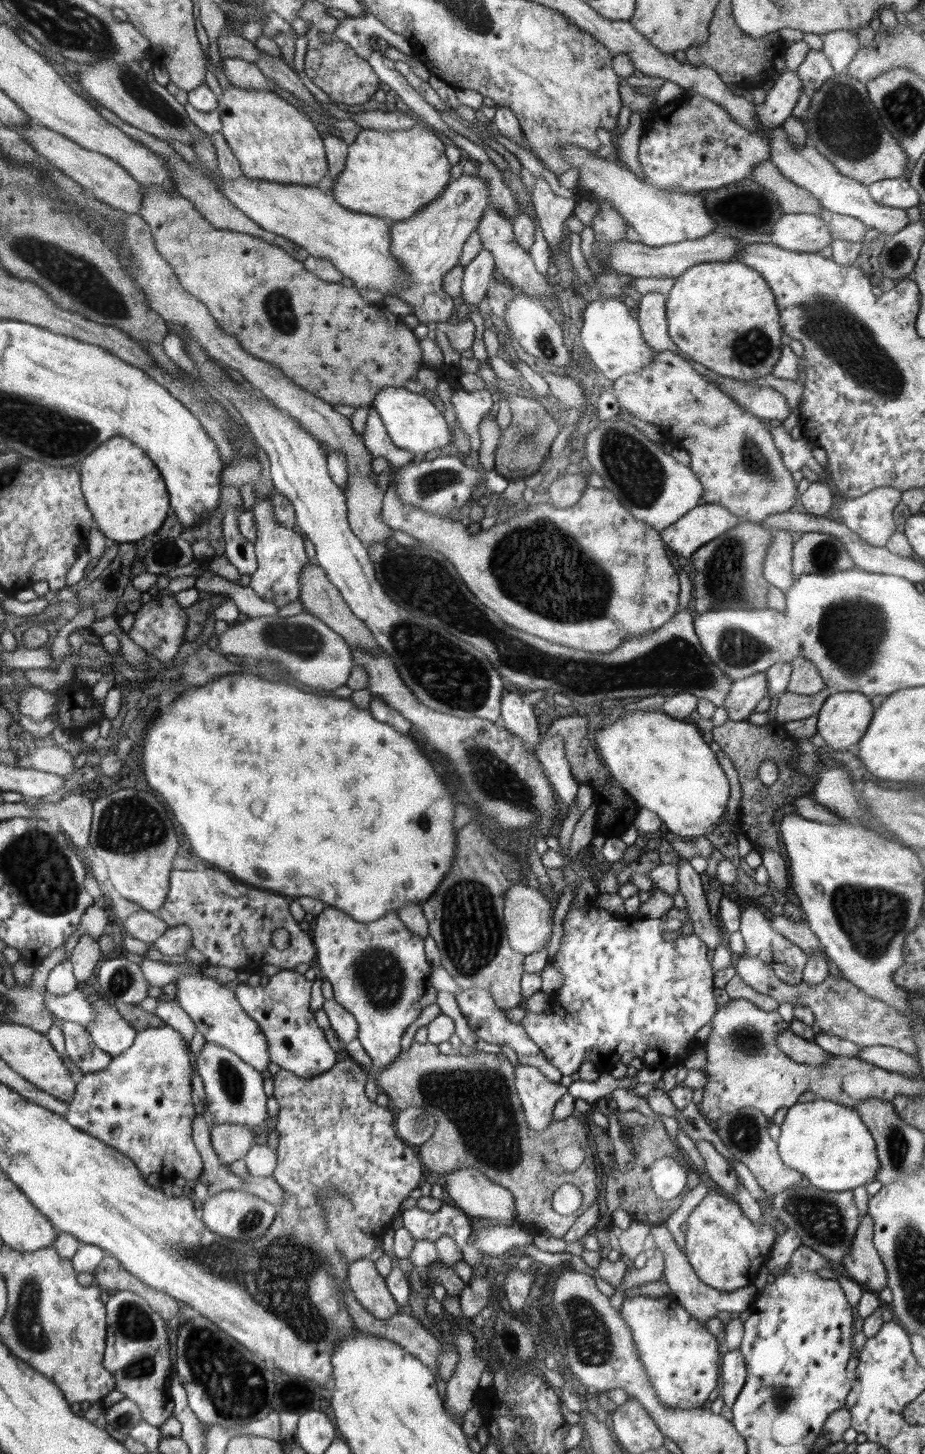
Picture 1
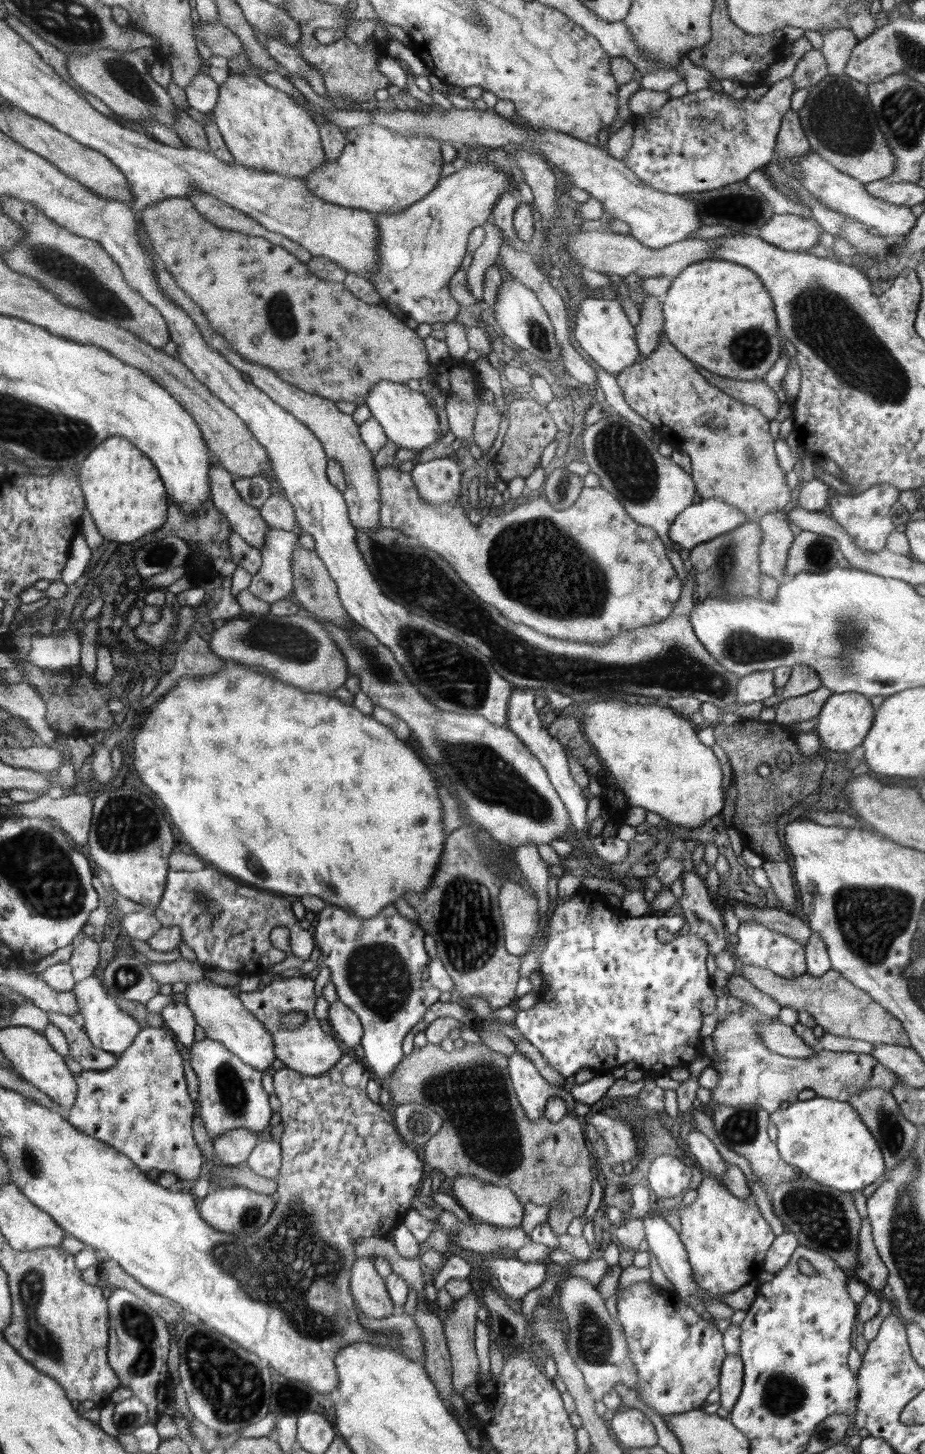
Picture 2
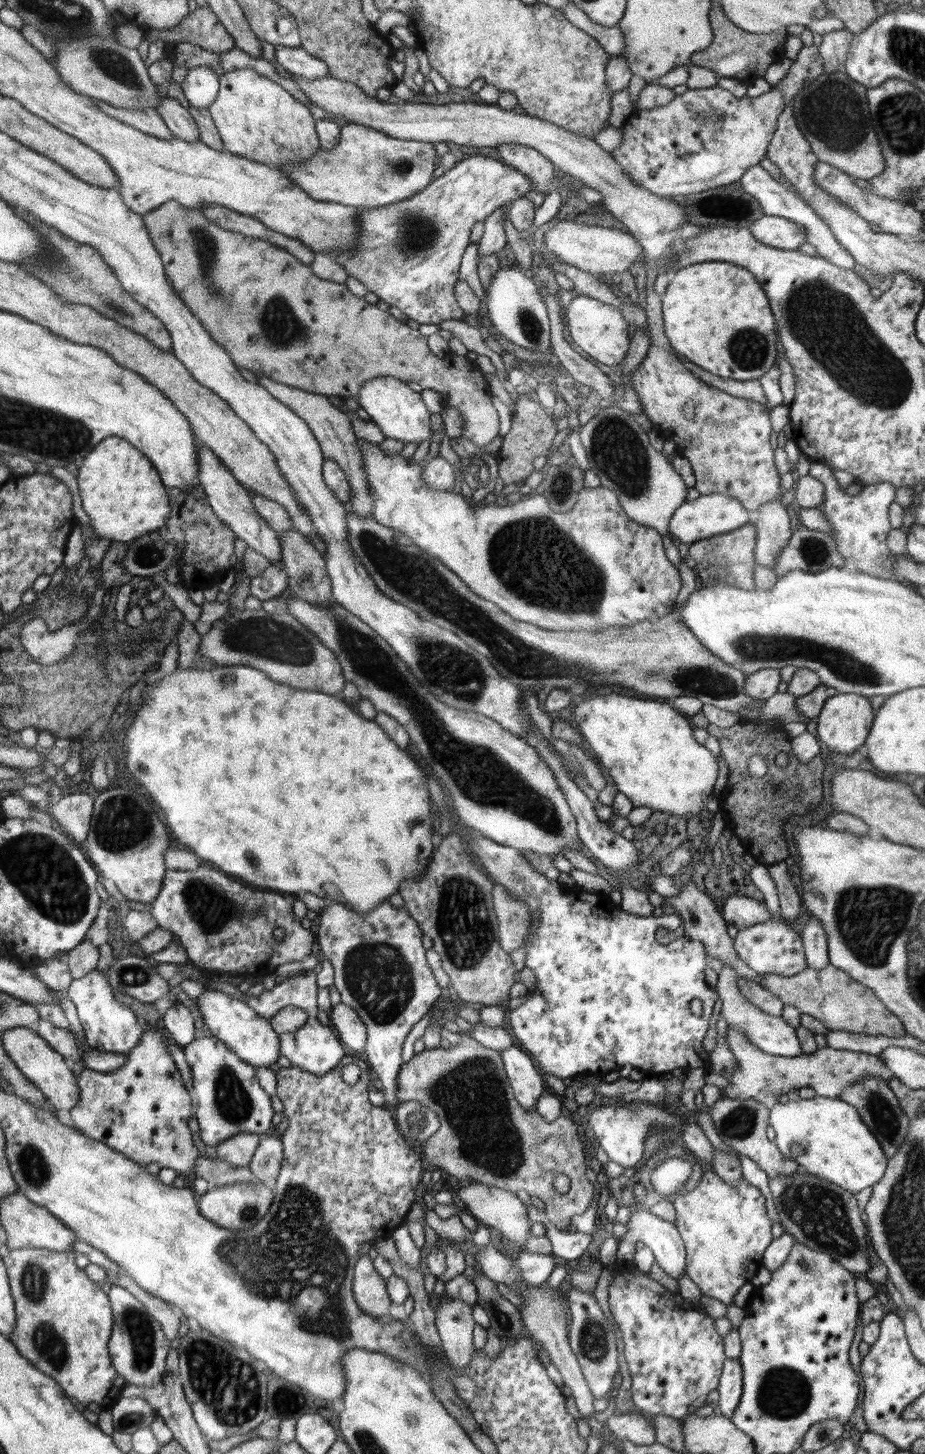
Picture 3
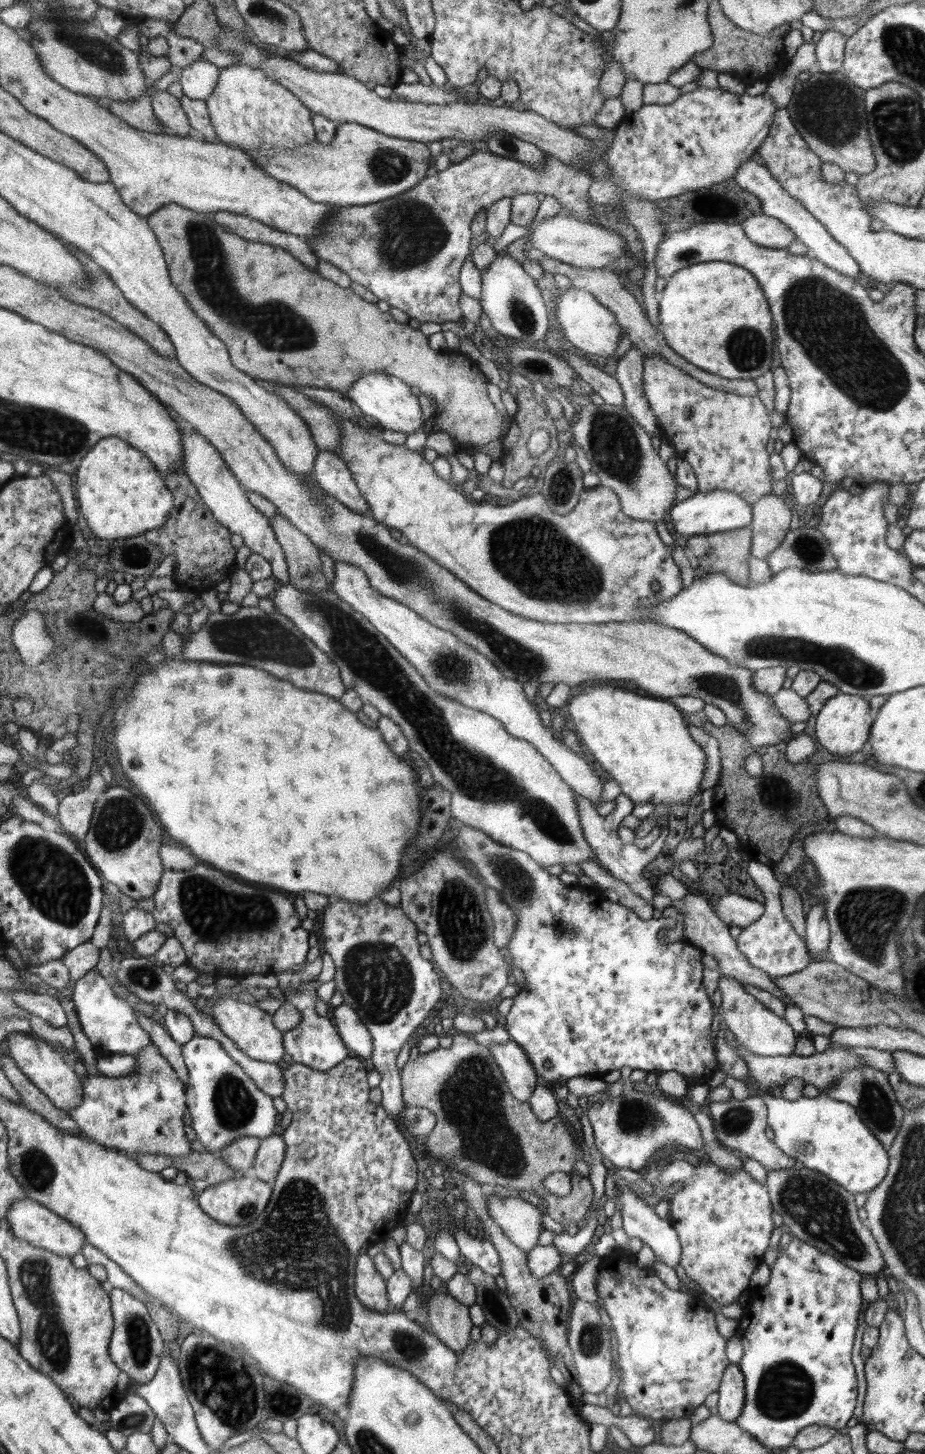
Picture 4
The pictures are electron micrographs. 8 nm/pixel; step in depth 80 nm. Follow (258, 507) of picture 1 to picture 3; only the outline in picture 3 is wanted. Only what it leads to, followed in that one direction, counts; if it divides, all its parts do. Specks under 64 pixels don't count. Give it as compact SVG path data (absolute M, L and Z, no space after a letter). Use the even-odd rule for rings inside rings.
M285 564L270 566L263 570L260 576L256 576L250 583L250 594L258 600L270 600L271 598L281 598L285 595L288 586L288 576L286 576Z

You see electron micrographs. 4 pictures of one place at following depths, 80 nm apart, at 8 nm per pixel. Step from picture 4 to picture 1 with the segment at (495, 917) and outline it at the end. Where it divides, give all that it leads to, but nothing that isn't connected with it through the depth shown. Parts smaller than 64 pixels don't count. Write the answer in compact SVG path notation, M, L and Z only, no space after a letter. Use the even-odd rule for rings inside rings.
M522 883L513 884L504 897L503 920L509 945L517 953L528 956L548 947L552 936L553 913L548 899L540 891Z

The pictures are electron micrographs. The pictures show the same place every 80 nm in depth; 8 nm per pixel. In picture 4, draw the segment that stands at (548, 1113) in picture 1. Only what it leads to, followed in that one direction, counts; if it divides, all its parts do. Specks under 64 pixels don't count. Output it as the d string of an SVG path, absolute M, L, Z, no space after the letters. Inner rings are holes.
M511 1039L502 1045L489 1045L486 1048L500 1067L512 1096L520 1102L527 1102L541 1079L524 1050Z

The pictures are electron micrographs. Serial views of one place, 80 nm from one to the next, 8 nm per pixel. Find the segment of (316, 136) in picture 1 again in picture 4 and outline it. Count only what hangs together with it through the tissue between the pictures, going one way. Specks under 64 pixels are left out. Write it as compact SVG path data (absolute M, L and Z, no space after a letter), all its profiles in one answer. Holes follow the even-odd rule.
M238 63L220 69L216 86L206 104L218 142L227 147L284 150L300 148L316 140L313 112L263 70L248 65Z

